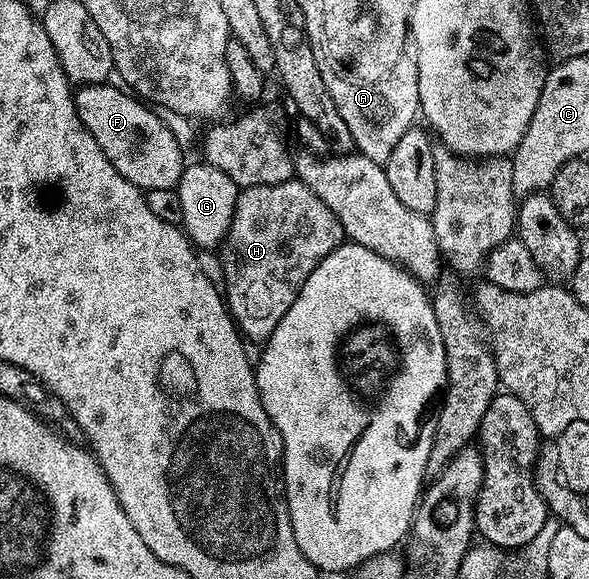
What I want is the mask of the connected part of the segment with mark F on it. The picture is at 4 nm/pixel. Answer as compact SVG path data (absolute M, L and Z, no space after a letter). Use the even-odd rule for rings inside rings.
M111 82L95 83L75 92L76 112L82 125L86 125L90 137L98 141L98 149L106 153L110 165L114 165L126 181L145 193L150 189L176 188L180 184L186 158L180 152L175 133L155 115L157 112L147 102L119 86L112 86Z

